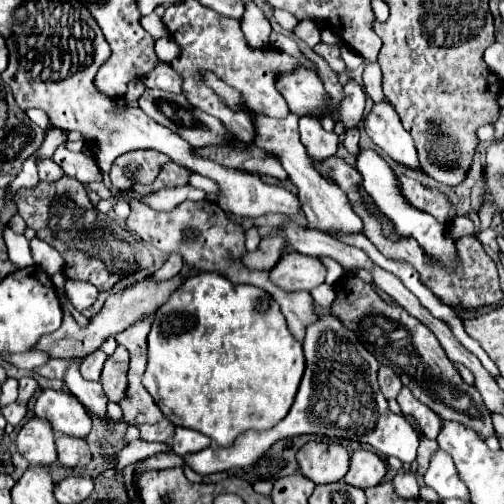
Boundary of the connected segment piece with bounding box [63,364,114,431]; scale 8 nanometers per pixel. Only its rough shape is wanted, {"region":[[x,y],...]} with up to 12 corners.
{"region":[[71,364],[63,381],[68,391],[98,415],[112,431],[106,415],[108,397],[100,381],[85,380]]}

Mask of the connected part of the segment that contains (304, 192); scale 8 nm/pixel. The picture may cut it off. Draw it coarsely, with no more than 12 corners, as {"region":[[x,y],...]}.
{"region":[[258,117],[258,147],[282,159],[308,227],[362,233],[346,193],[314,171],[298,117]]}

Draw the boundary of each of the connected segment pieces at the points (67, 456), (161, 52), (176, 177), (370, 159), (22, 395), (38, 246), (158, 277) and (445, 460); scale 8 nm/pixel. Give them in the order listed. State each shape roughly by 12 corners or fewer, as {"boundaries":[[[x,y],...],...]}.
{"boundaries":[[[58,435],[58,461],[84,467],[92,459],[86,439]],[[174,39],[156,41],[156,55],[164,63],[172,63],[180,55]],[[164,163],[160,175],[148,187],[158,191],[186,185],[190,171],[176,163]],[[372,149],[358,155],[364,189],[400,235],[456,267],[442,225],[408,203],[390,165]],[[33,377],[18,381],[17,401],[27,403],[39,388]],[[30,241],[34,263],[48,275],[62,269],[60,253],[46,241]],[[171,255],[152,274],[152,279],[164,281],[180,273],[184,261],[181,255]],[[436,451],[424,483],[442,499],[470,501],[454,461]]]}

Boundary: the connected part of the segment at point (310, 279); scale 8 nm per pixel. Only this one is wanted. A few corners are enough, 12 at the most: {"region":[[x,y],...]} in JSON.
{"region":[[284,253],[270,271],[284,291],[312,291],[326,279],[320,257]]}

